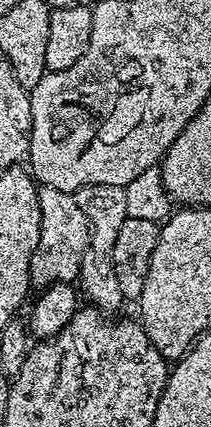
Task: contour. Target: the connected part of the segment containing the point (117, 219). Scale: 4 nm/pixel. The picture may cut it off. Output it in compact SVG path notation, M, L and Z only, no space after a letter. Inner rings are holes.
M82 186L75 192L78 206L82 206L82 214L88 219L88 235L90 243L82 258L78 288L89 305L99 308L105 313L112 314L122 297L118 290L118 278L114 278L112 269L112 247L114 238L118 238L118 226L128 217L126 212L126 194L118 186Z

